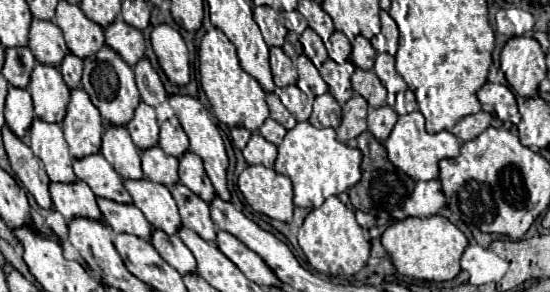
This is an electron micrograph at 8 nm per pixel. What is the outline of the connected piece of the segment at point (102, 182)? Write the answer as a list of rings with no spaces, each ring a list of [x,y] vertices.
[[[97,153],[93,157],[85,157],[81,161],[75,159],[73,169],[75,169],[77,179],[87,183],[97,197],[111,199],[115,203],[125,203],[125,205],[133,203],[131,195],[127,193],[127,189],[123,185],[123,179],[105,161],[105,157],[101,157],[101,153]]]

